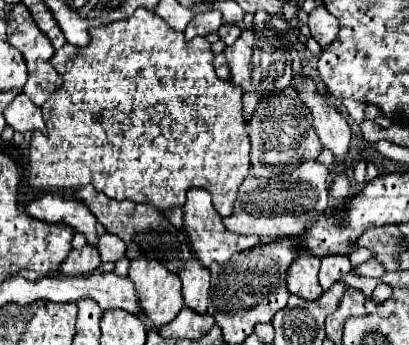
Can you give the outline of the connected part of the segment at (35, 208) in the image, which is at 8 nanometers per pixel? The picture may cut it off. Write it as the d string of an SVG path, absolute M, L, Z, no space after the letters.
M47 193L41 199L29 203L27 213L39 221L67 223L77 233L83 233L89 245L97 247L97 239L99 239L97 219L95 215L91 215L91 211L83 203L75 199L65 199L65 197Z

